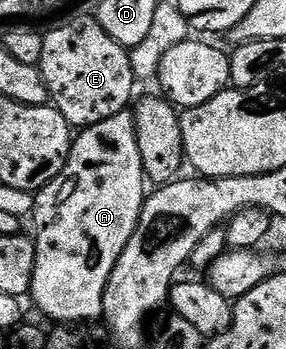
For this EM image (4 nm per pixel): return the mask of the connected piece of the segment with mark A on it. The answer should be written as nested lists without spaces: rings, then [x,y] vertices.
[[[127,113],[84,127],[65,152],[59,172],[35,195],[32,299],[59,325],[79,325],[103,314],[103,290],[143,208],[145,176],[139,166],[135,122]]]

